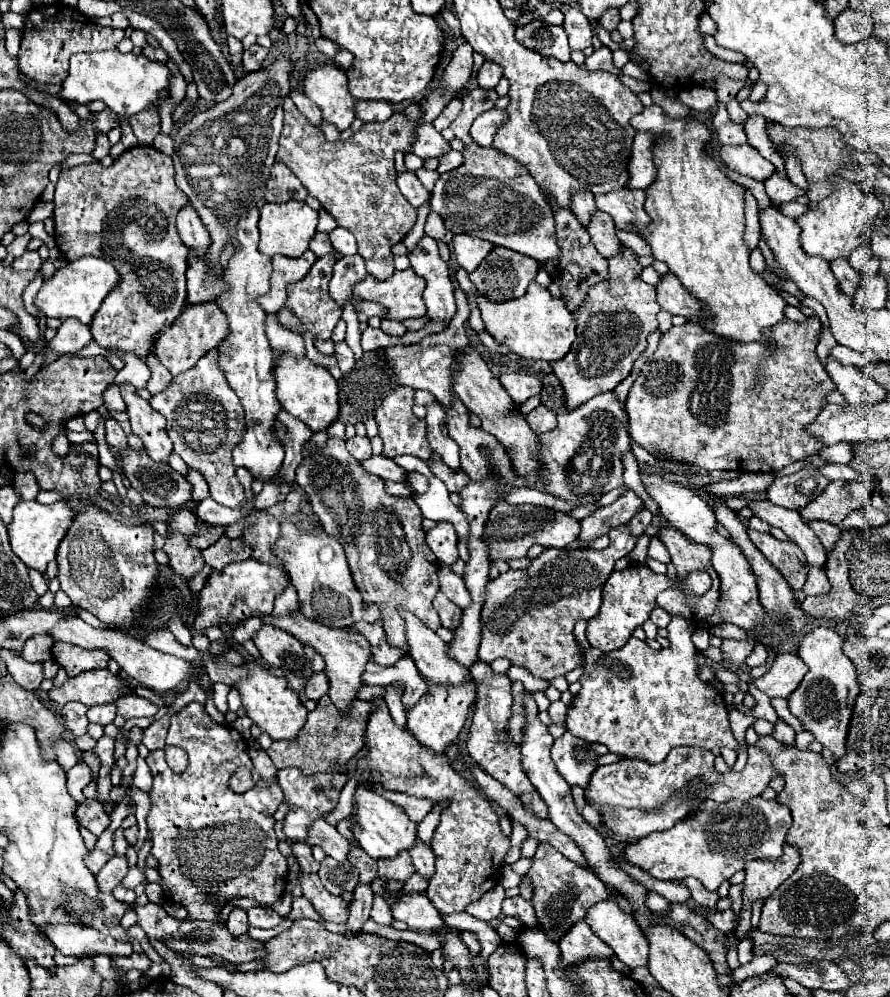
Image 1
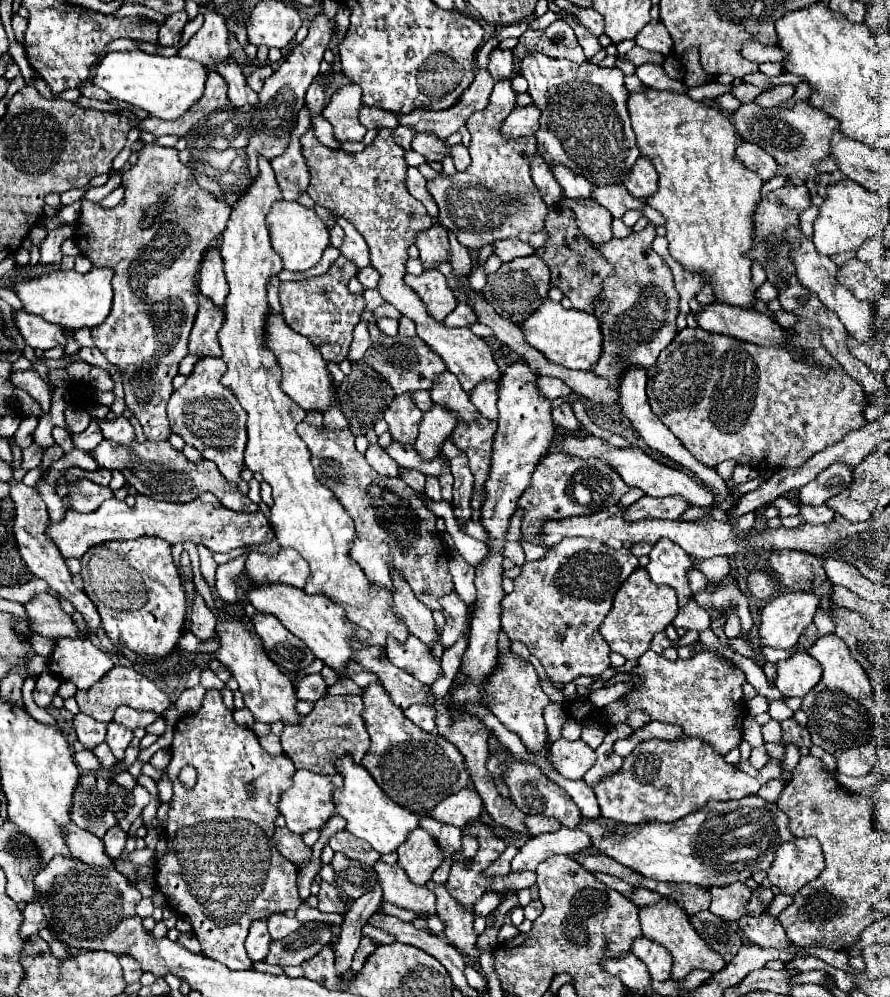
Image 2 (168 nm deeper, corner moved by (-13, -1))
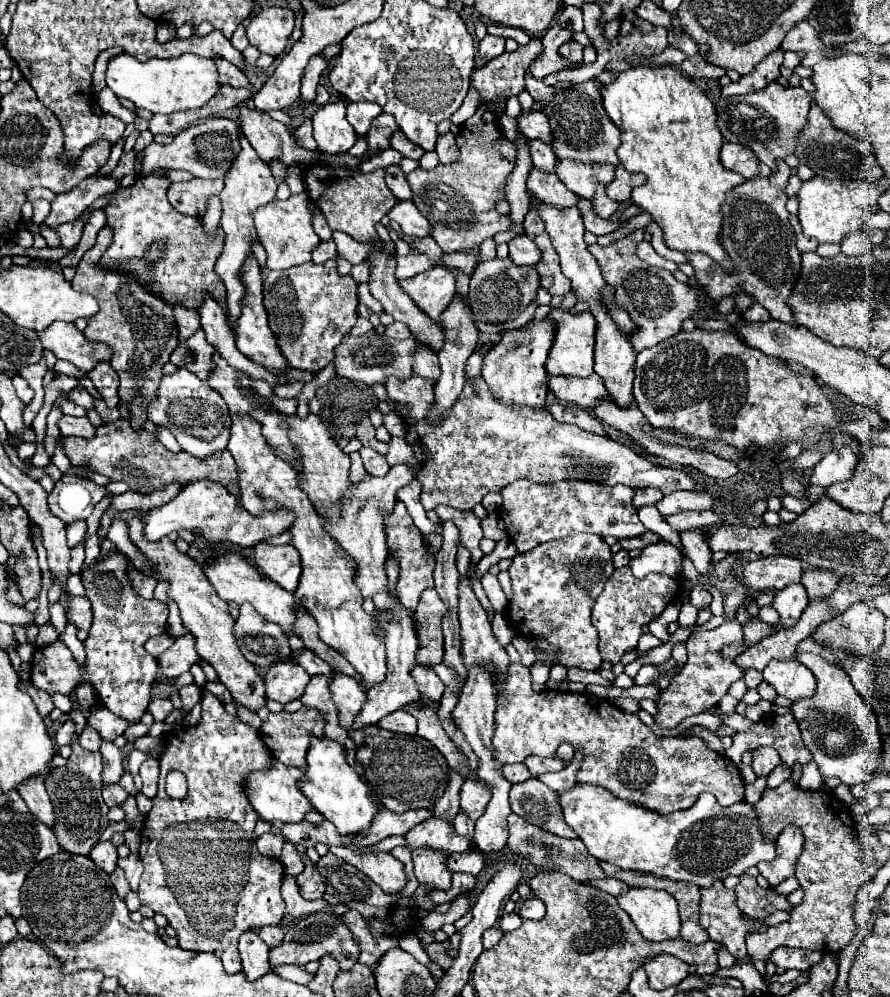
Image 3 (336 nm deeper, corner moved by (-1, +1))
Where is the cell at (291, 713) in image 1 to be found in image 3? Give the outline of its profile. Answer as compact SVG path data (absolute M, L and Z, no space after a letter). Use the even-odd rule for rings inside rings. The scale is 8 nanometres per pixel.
M132 518L132 522L128 524L128 530L130 530L132 544L150 560L154 578L170 584L168 598L178 604L180 618L182 618L186 630L194 636L196 652L200 654L200 658L206 660L208 664L212 664L212 668L218 674L218 680L230 690L234 702L238 702L250 710L258 710L260 706L264 706L266 704L264 680L256 674L256 668L238 650L234 634L232 634L234 618L230 616L228 604L222 598L218 598L216 590L206 580L200 564L194 558L190 558L188 554L180 554L168 536L158 542L146 542L146 538L142 538L142 520L140 518Z

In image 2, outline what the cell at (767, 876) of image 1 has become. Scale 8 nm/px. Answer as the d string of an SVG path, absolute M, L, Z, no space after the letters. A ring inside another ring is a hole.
M794 838L776 850L776 858L768 868L768 880L782 894L798 892L806 882L814 880L824 868L824 856L818 840Z

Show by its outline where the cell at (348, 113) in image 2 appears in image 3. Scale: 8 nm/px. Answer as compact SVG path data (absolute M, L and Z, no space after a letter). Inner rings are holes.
M330 102L318 108L312 116L314 120L314 138L318 142L318 150L324 154L344 154L348 152L354 142L356 134L350 122L346 120L346 102Z

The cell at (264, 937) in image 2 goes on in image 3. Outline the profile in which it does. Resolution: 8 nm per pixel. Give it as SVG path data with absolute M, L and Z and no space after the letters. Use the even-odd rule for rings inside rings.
M252 930L244 932L240 936L240 956L242 956L242 966L244 966L244 974L250 980L258 980L262 978L262 974L272 972L272 966L268 962L268 944L264 940L260 940L260 936Z

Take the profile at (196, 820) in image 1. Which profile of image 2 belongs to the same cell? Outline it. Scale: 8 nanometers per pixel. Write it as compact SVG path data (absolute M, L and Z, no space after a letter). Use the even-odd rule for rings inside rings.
M206 690L200 710L196 714L184 716L176 724L170 752L172 760L168 766L168 776L174 784L174 796L170 800L170 812L166 820L168 852L156 862L156 884L166 896L170 908L190 918L192 930L208 958L214 958L236 970L250 970L252 960L246 954L244 940L252 920L268 918L284 910L296 910L302 902L296 888L298 868L286 860L274 844L274 820L280 814L278 800L282 792L290 788L296 768L284 754L276 758L266 754L258 744L258 736L250 728L238 726L232 718L232 712L222 704L222 694L218 690ZM186 764L192 764L198 770L198 780L192 788L178 780L178 772ZM248 782L252 782L256 788L252 796L244 790Z

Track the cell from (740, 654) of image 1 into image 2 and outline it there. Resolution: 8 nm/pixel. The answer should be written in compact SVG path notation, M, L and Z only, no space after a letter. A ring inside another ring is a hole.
M788 592L768 600L762 610L758 644L776 650L792 648L802 630L812 624L816 608L818 598L812 592Z

